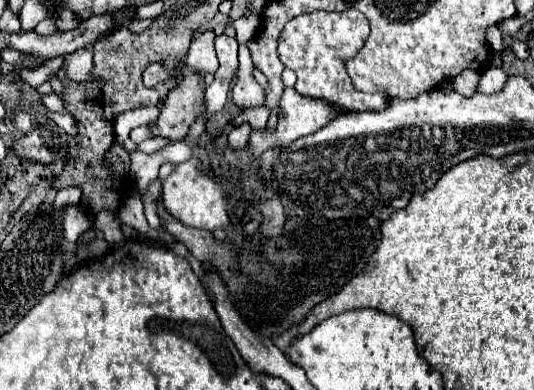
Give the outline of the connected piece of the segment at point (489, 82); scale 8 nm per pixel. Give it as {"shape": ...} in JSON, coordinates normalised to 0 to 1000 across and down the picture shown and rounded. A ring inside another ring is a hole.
{"shape":[[[919,172],[919,177],[908,177],[904,192],[901,192],[901,208],[897,208],[897,233],[901,238],[927,238],[927,233],[938,233],[946,223],[946,208],[953,203],[953,192],[942,182],[942,177],[931,177],[931,172]]]}

